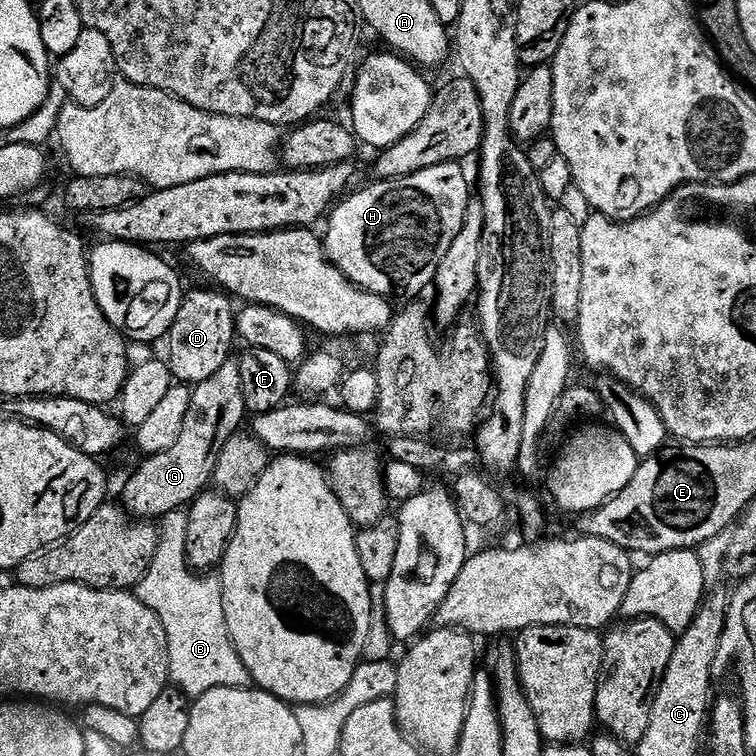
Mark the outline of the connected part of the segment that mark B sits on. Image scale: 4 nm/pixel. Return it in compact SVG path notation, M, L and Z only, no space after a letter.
M177 510L163 517L159 529L158 550L134 594L162 622L168 643L168 674L171 683L185 696L195 698L206 690L253 687L252 676L246 670L232 636L226 626L224 592L220 581L212 574L197 574L186 558L187 511Z

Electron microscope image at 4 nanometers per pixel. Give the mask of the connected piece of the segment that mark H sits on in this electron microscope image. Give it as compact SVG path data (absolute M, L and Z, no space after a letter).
M456 162L430 166L406 178L372 182L369 188L356 193L353 191L347 198L341 199L331 209L327 217L327 220L329 219L328 233L323 233L322 236L328 261L348 281L357 284L360 288L365 288L367 292L373 292L385 298L419 297L416 295L427 284L429 287L435 281L438 262L442 262L446 250L450 250L450 242L454 242L458 230L462 230L462 218L466 218L466 206L470 193L468 193L468 180L460 168L463 167Z

